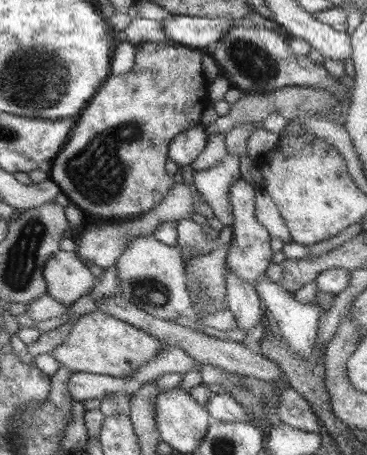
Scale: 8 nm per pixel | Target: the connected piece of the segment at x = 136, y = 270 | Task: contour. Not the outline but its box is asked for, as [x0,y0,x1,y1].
[115,235,191,321]

